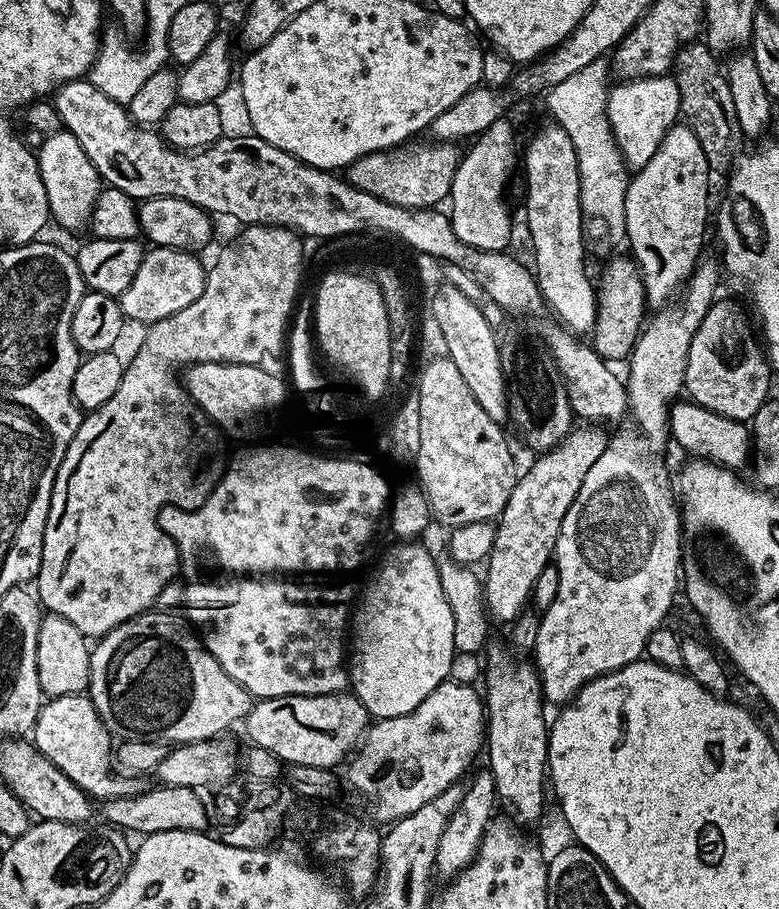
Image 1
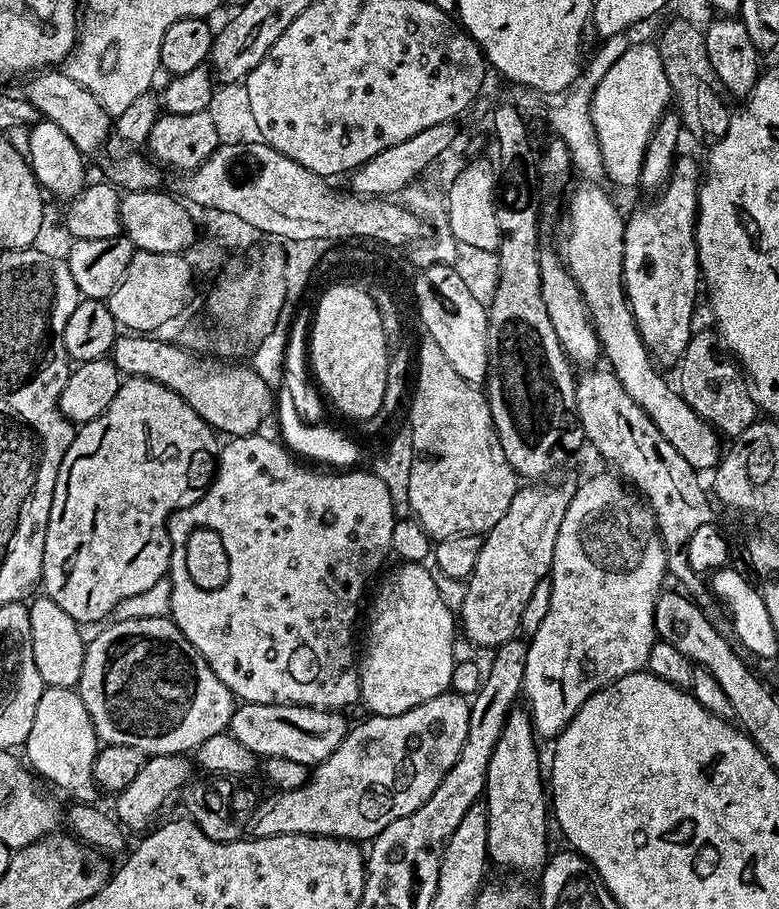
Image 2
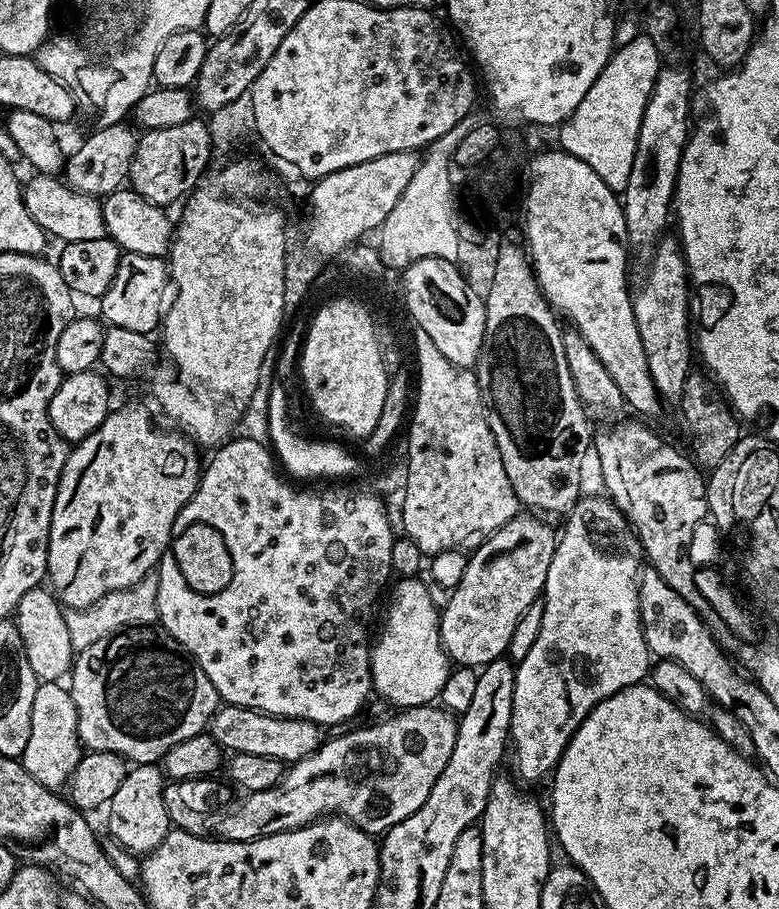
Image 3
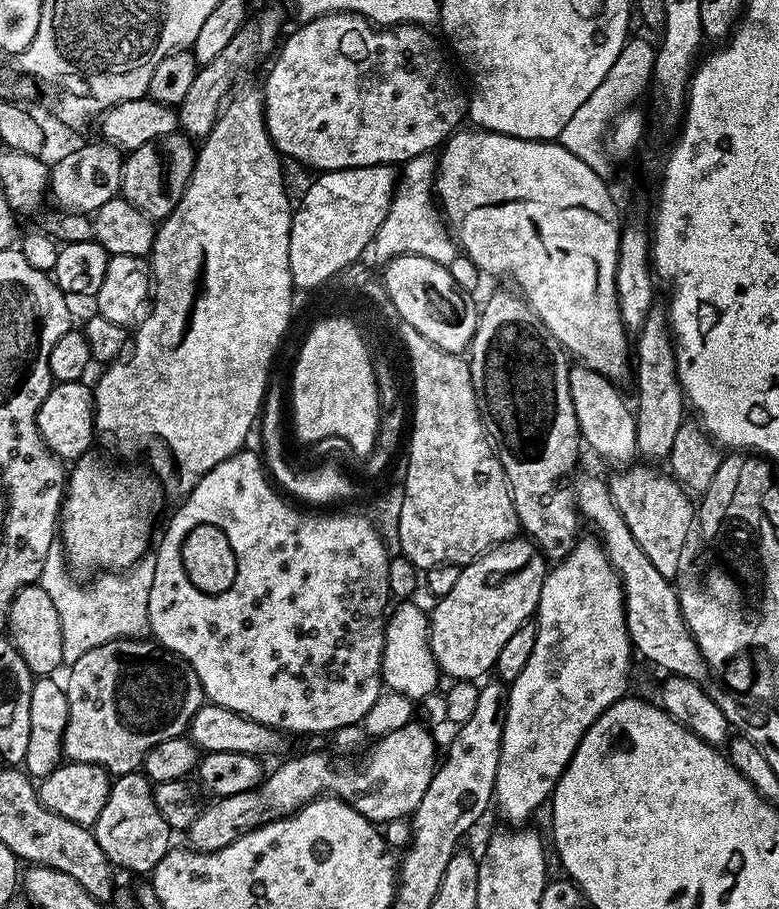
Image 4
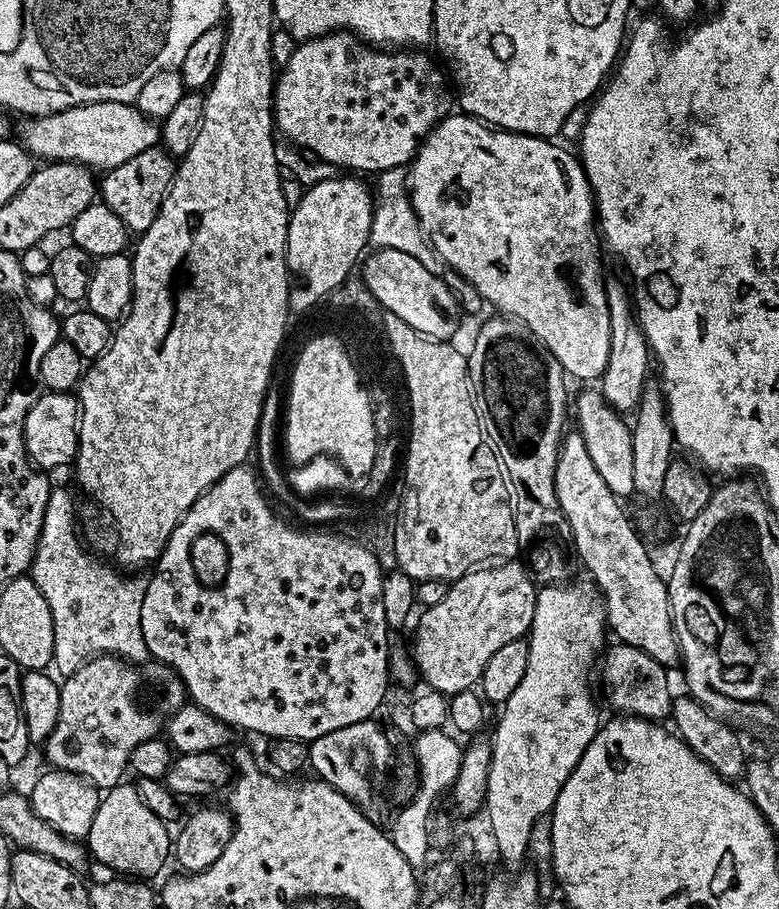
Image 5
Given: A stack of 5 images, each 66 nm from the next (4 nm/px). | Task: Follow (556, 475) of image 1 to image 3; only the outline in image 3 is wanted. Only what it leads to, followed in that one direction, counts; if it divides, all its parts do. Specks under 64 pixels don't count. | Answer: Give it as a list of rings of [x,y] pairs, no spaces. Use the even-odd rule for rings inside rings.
[[[518,514],[491,538],[482,541],[467,557],[468,565],[462,580],[456,588],[451,589],[449,596],[452,597],[449,598],[448,605],[443,605],[440,614],[440,641],[453,665],[479,669],[501,659],[507,653],[510,634],[514,634],[518,618],[522,618],[522,614],[530,610],[535,600],[541,599],[544,591],[546,574],[550,570],[558,539],[557,531],[553,531],[547,523],[551,524],[536,514]]]

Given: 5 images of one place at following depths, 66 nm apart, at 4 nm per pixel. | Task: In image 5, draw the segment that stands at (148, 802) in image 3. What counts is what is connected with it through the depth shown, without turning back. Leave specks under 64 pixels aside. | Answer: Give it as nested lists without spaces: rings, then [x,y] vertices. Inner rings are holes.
[[[121,782],[115,784],[113,788],[107,789],[100,797],[98,814],[94,814],[94,822],[90,822],[90,834],[86,838],[86,848],[100,864],[105,864],[108,868],[113,868],[113,873],[124,878],[152,878],[164,868],[164,863],[169,863],[170,853],[174,848],[174,836],[169,825],[160,820],[158,814],[150,810],[143,798],[140,797],[139,790],[135,783]]]

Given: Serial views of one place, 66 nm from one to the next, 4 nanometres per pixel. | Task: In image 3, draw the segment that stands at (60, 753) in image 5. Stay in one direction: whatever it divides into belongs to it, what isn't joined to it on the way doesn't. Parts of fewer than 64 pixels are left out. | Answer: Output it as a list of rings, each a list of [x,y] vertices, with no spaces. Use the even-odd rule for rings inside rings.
[[[159,626],[124,627],[117,632],[111,633],[111,635],[91,643],[87,648],[80,650],[75,659],[73,659],[72,671],[70,673],[71,680],[70,691],[72,701],[76,707],[78,734],[80,735],[81,745],[89,752],[113,752],[123,756],[125,760],[133,765],[156,764],[171,748],[178,746],[178,742],[186,742],[186,738],[194,738],[201,735],[209,727],[212,716],[218,707],[218,697],[214,690],[214,682],[210,682],[210,678],[206,678],[204,671],[185,652],[184,647],[169,632],[164,631]]]

